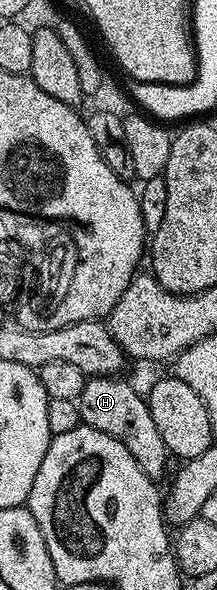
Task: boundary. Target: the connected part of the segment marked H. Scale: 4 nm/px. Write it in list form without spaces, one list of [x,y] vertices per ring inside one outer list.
[[[120,375],[91,376],[86,379],[83,390],[76,400],[82,425],[103,430],[103,434],[111,434],[115,442],[123,442],[123,446],[127,446],[128,452],[131,453],[131,458],[139,462],[143,474],[147,474],[155,482],[160,481],[165,467],[171,463],[169,451],[159,435],[159,429],[151,419],[151,410],[146,397],[142,393],[140,396],[127,381],[121,379]]]

